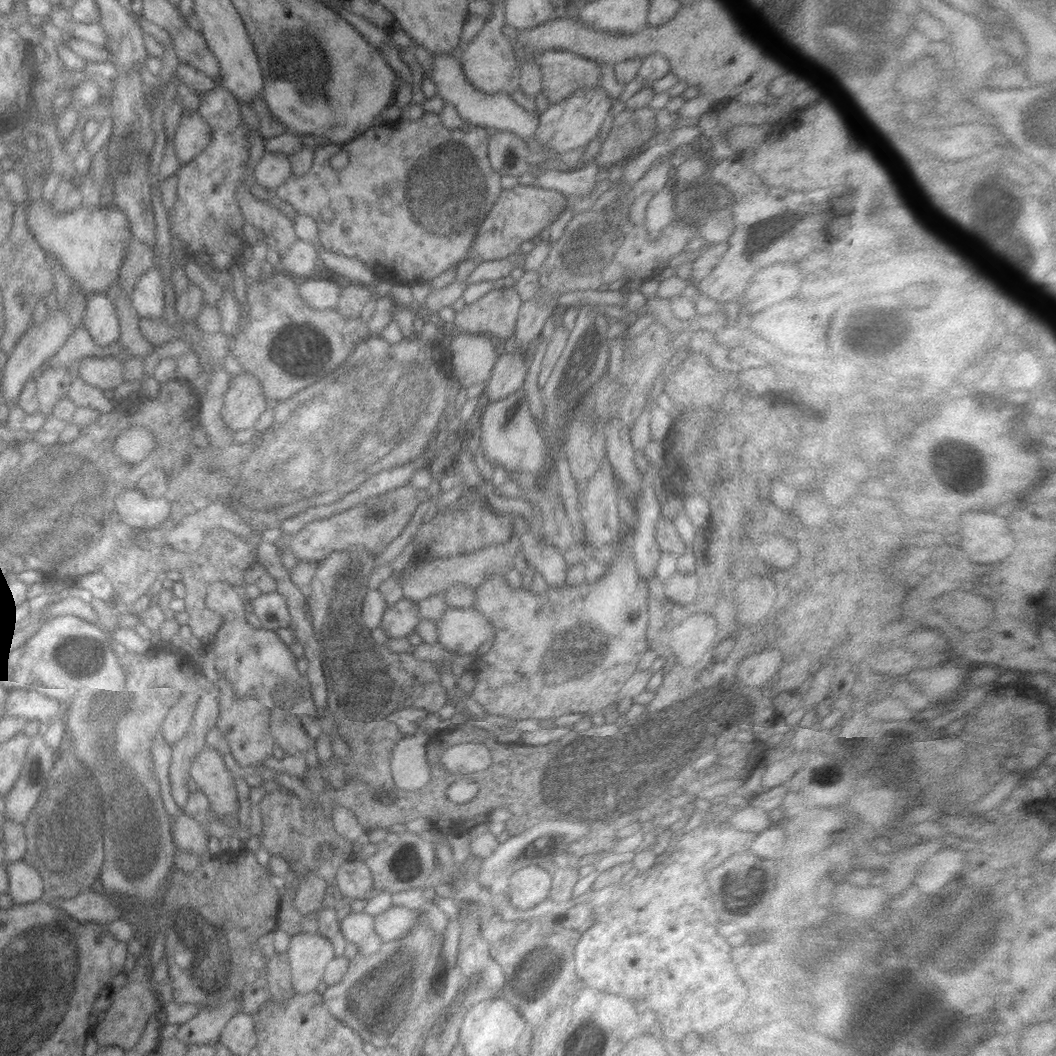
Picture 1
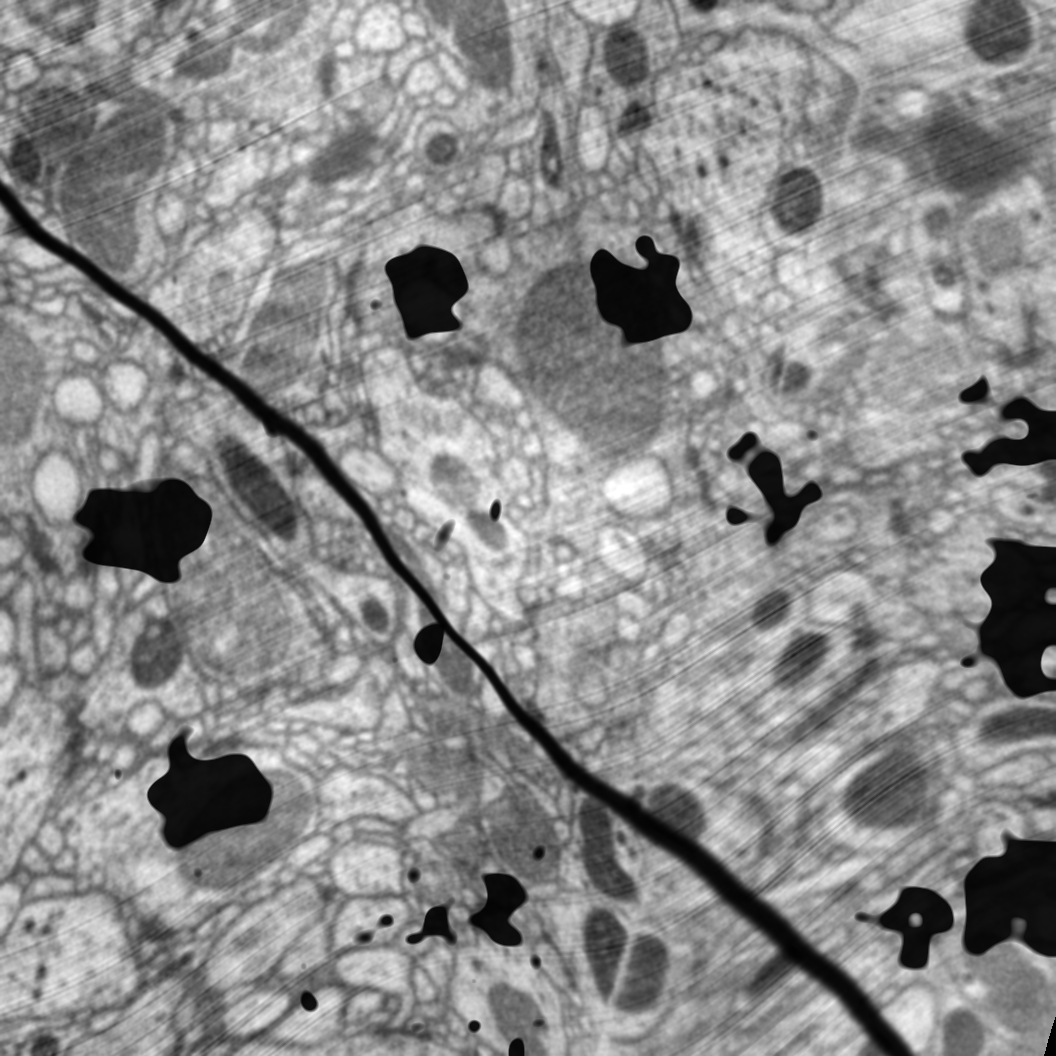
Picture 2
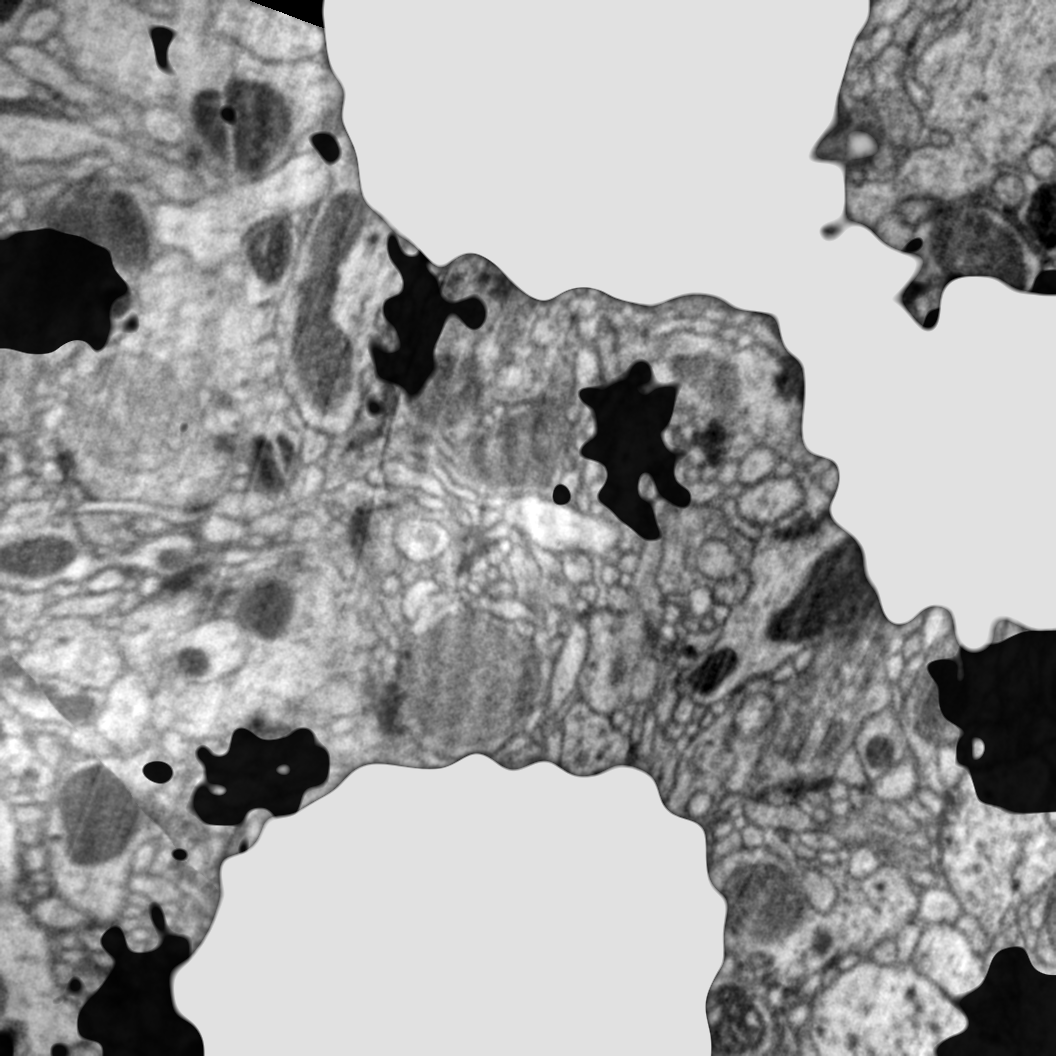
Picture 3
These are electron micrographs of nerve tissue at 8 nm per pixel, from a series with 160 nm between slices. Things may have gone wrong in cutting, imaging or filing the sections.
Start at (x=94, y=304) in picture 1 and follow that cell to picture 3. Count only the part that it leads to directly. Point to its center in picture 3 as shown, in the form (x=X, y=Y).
(x=998, y=843)

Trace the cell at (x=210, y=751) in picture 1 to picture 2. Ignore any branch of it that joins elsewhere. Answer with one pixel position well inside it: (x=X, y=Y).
(x=238, y=168)

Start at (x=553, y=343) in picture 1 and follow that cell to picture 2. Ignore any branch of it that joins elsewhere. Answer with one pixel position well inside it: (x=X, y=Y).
(x=406, y=657)

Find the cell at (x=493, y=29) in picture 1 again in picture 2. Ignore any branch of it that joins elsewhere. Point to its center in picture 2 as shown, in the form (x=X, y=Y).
(x=250, y=944)

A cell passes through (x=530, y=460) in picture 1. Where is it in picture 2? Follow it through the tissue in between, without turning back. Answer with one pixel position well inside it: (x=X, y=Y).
(x=255, y=470)

